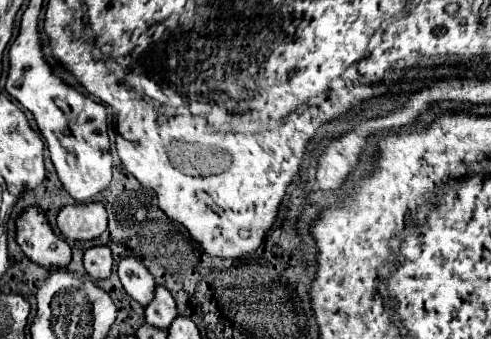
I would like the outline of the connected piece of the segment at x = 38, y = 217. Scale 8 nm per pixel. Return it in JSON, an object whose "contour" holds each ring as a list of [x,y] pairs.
{"contour":[[[36,205],[26,207],[16,219],[16,243],[38,265],[66,267],[70,263],[70,245],[52,231],[44,211]]]}

